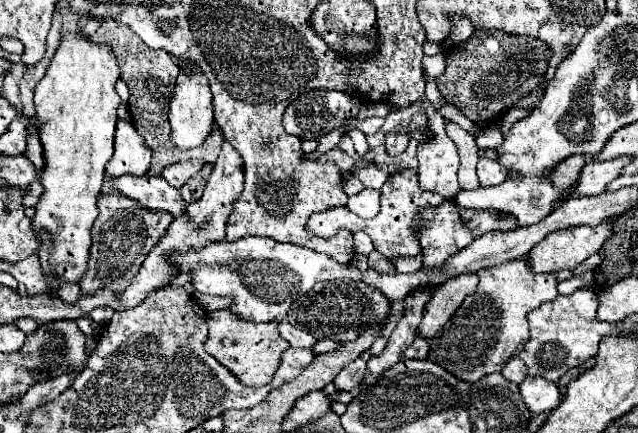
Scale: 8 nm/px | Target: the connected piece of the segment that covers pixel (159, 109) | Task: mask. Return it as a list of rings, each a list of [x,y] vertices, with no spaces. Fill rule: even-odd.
[[[107,19],[101,23],[101,27],[93,33],[93,43],[109,45],[121,71],[121,79],[131,91],[131,99],[127,101],[127,109],[131,113],[135,129],[141,133],[141,137],[147,141],[147,145],[153,151],[153,169],[157,175],[165,169],[165,165],[173,163],[175,159],[175,147],[171,141],[171,127],[167,121],[167,107],[169,107],[169,97],[173,95],[173,85],[179,75],[179,67],[173,59],[171,53],[167,51],[153,51],[149,49],[137,35],[127,29],[125,25],[119,25],[113,19]]]

